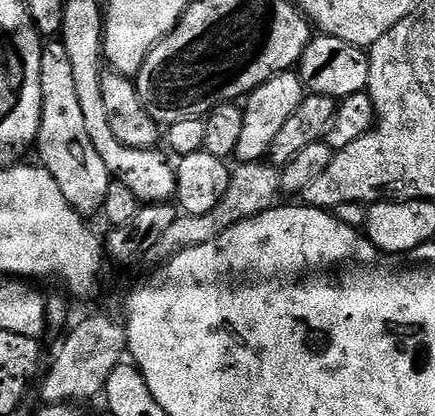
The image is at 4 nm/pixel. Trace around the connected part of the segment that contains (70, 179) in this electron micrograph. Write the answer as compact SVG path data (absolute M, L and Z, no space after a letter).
M49 40L42 45L39 68L43 108L35 150L41 153L40 165L45 167L48 176L55 180L55 184L59 184L59 192L67 196L67 204L71 204L73 210L78 210L83 216L93 213L96 215L103 200L107 200L107 188L111 179L107 172L107 164L103 164L103 156L95 152L95 144L91 144L91 136L87 136L79 95L75 89L75 79L71 73L71 59L67 56L67 48L60 40Z

